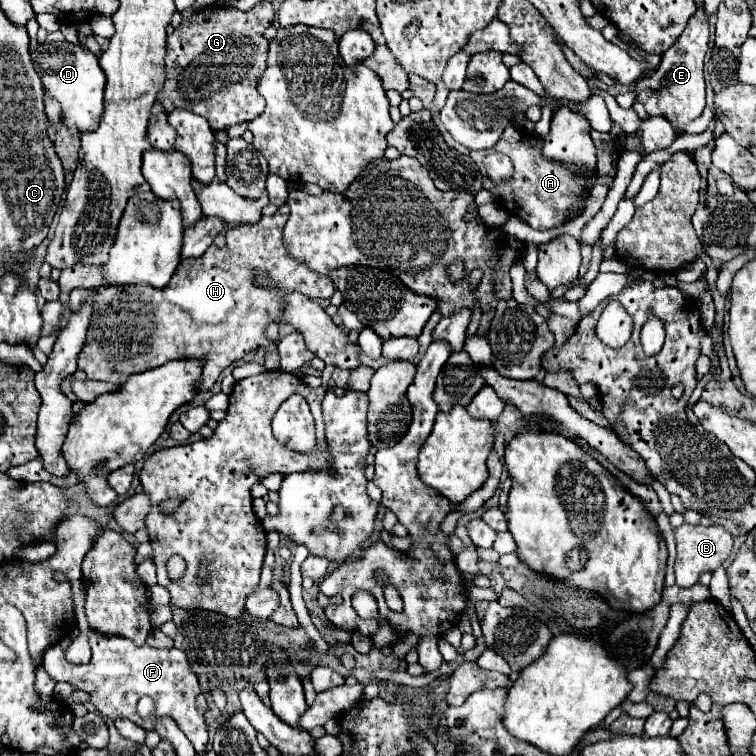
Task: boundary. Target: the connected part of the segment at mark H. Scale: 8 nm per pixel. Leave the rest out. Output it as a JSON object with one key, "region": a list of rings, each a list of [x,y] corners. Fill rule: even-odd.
{"region":[[[288,205],[278,207],[278,211],[272,217],[260,217],[258,223],[246,223],[236,229],[226,229],[224,239],[226,247],[220,249],[216,245],[210,245],[208,251],[196,259],[184,259],[174,273],[172,281],[164,289],[152,289],[148,283],[140,285],[110,285],[98,289],[98,295],[94,297],[94,313],[90,319],[90,329],[86,335],[86,343],[78,355],[78,369],[88,375],[88,379],[96,381],[110,381],[116,385],[122,385],[128,375],[142,373],[154,367],[160,367],[166,361],[172,359],[186,359],[186,357],[198,357],[204,359],[204,373],[202,383],[198,385],[200,391],[208,391],[218,375],[230,367],[234,361],[242,359],[246,353],[264,347],[266,349],[266,369],[274,371],[280,367],[280,359],[276,355],[274,343],[264,335],[266,327],[270,323],[280,323],[282,313],[286,307],[286,295],[292,291],[300,291],[302,295],[310,299],[330,299],[336,287],[332,285],[332,279],[320,273],[314,273],[308,269],[308,265],[298,263],[284,247],[282,243],[282,229],[286,225],[286,219],[290,215]],[[254,273],[268,275],[276,287],[264,287],[258,281],[254,281]]]}

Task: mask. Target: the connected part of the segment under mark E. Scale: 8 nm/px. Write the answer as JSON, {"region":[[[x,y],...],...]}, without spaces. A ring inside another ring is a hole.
{"region":[[[698,5],[696,13],[690,17],[690,21],[688,21],[684,33],[680,35],[680,39],[662,55],[660,67],[658,67],[654,73],[650,73],[646,79],[642,79],[642,81],[638,83],[638,85],[648,85],[652,91],[656,91],[656,95],[658,95],[658,105],[660,105],[664,117],[676,127],[678,133],[682,133],[682,131],[678,129],[678,125],[686,125],[686,123],[694,121],[694,119],[700,117],[702,111],[704,111],[706,101],[704,101],[704,69],[702,69],[702,67],[704,67],[704,55],[706,55],[706,51],[708,51],[708,15],[706,15],[704,7]]]}

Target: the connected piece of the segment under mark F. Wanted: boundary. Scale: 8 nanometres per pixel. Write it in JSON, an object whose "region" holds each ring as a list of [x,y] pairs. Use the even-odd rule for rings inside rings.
{"region":[[[94,629],[88,631],[88,641],[90,641],[90,647],[92,647],[92,659],[90,663],[84,663],[84,665],[72,665],[66,661],[64,657],[64,649],[60,645],[52,645],[46,649],[44,653],[44,659],[42,659],[42,665],[46,667],[48,675],[54,679],[54,681],[66,681],[70,683],[72,687],[76,689],[84,689],[86,693],[90,693],[92,697],[92,705],[96,707],[96,711],[100,711],[104,717],[108,719],[114,719],[114,717],[126,717],[130,721],[134,721],[136,725],[152,731],[152,725],[154,725],[154,717],[162,717],[162,715],[170,715],[176,723],[180,723],[180,729],[186,733],[186,737],[190,739],[190,743],[194,745],[196,753],[204,753],[206,749],[206,743],[208,743],[208,731],[206,731],[206,723],[204,723],[204,715],[202,711],[198,709],[196,705],[196,697],[200,693],[200,683],[198,683],[198,677],[192,673],[190,669],[190,663],[186,659],[186,655],[180,651],[180,649],[154,649],[150,645],[142,645],[142,647],[136,647],[132,641],[120,637],[120,635],[104,635],[104,633],[96,633]],[[140,697],[152,697],[154,701],[154,713],[152,717],[148,719],[142,719],[138,713],[136,713],[136,703]]]}

